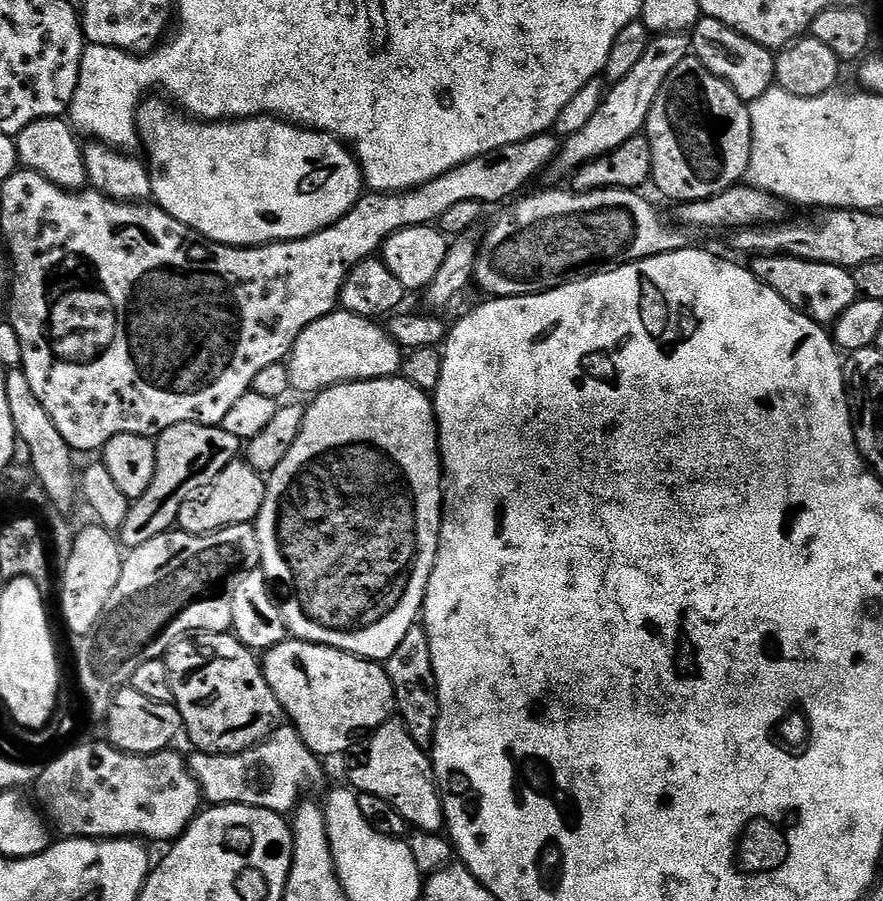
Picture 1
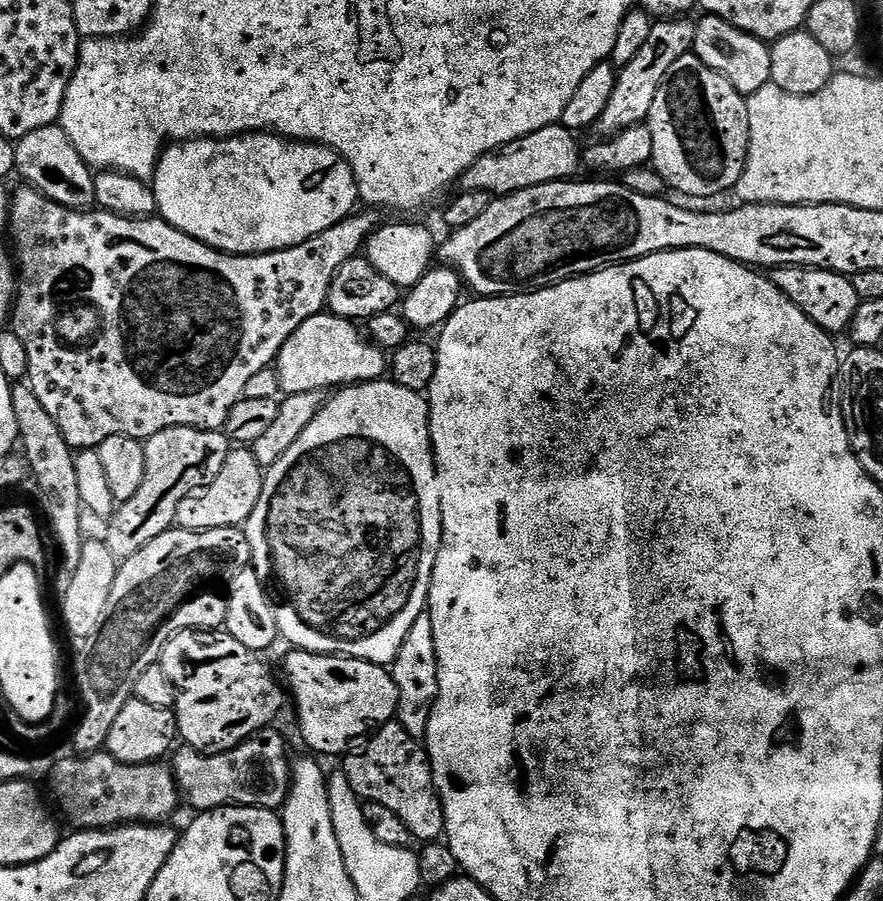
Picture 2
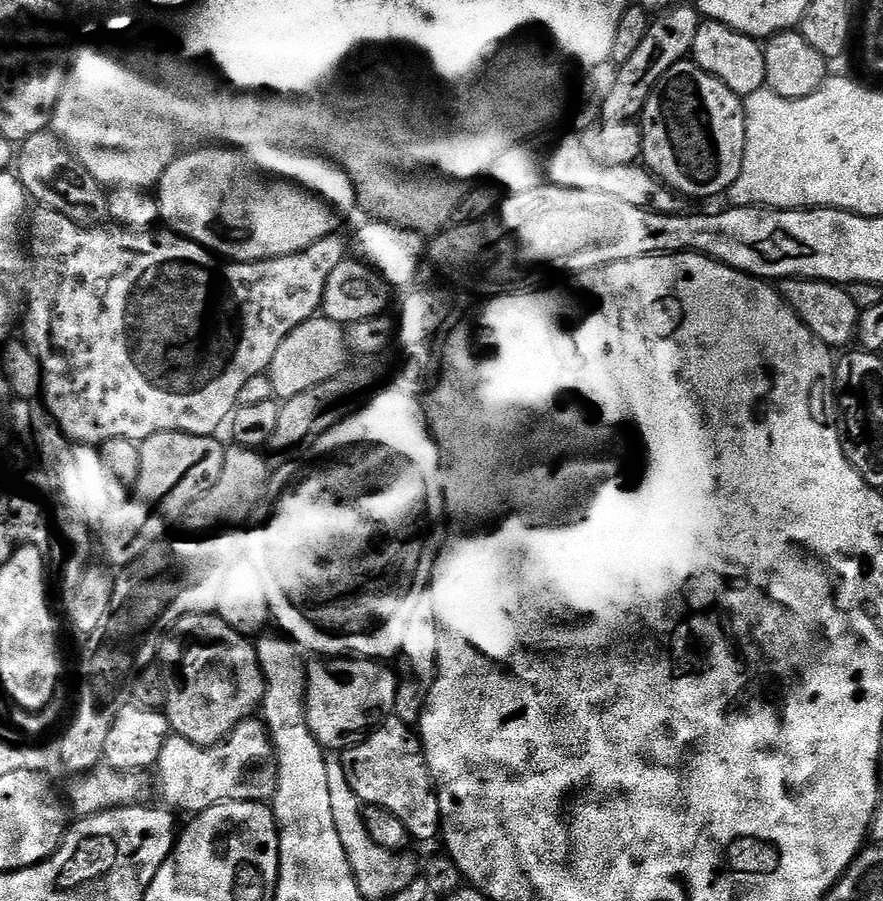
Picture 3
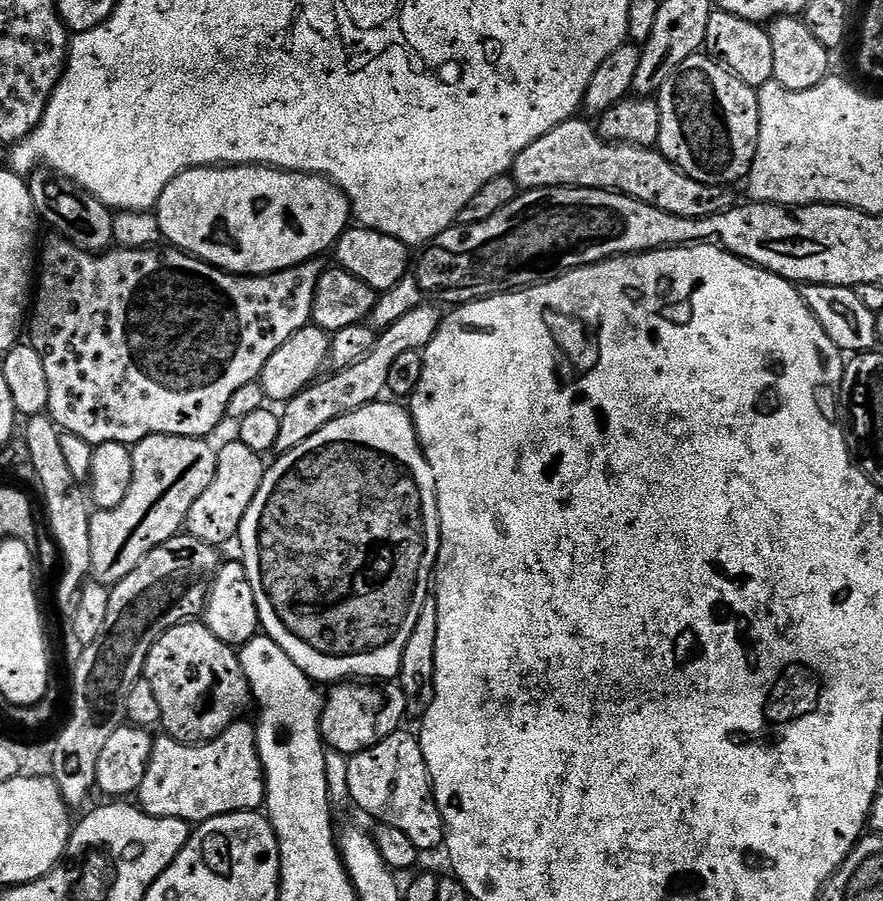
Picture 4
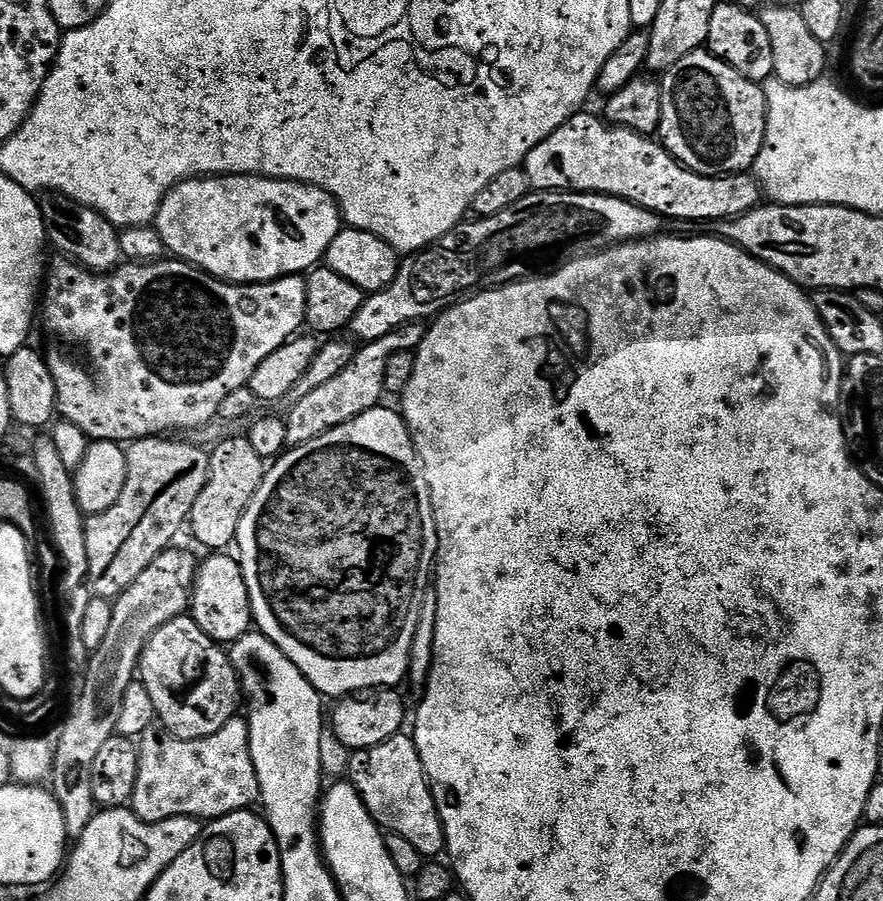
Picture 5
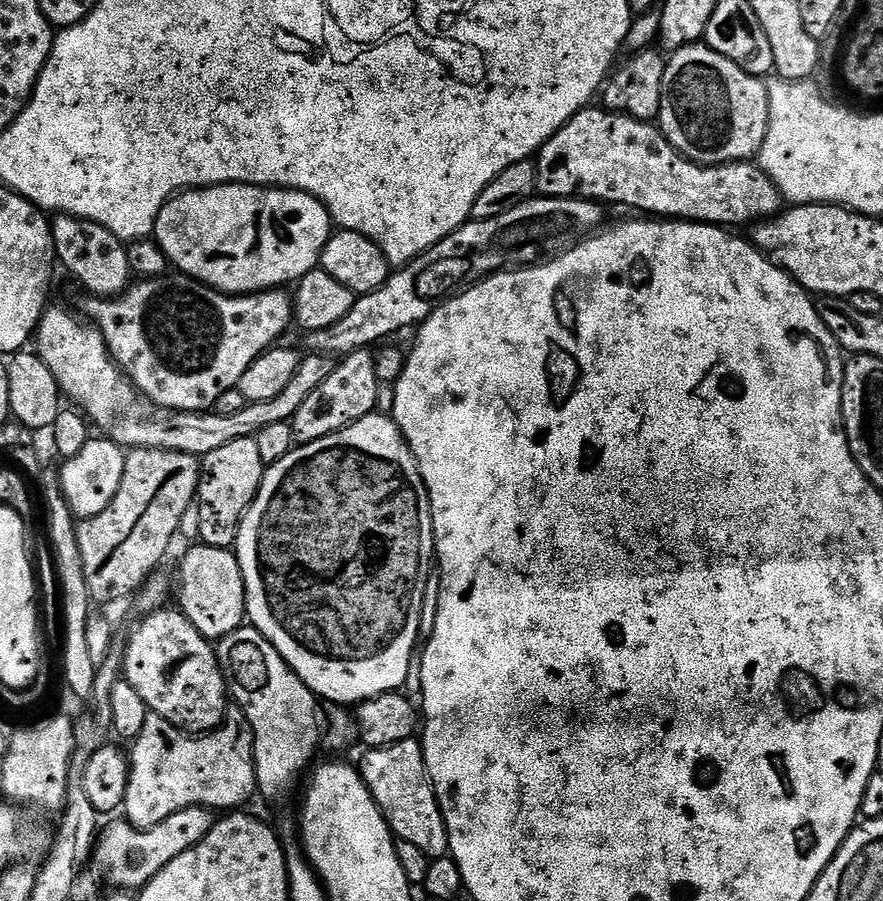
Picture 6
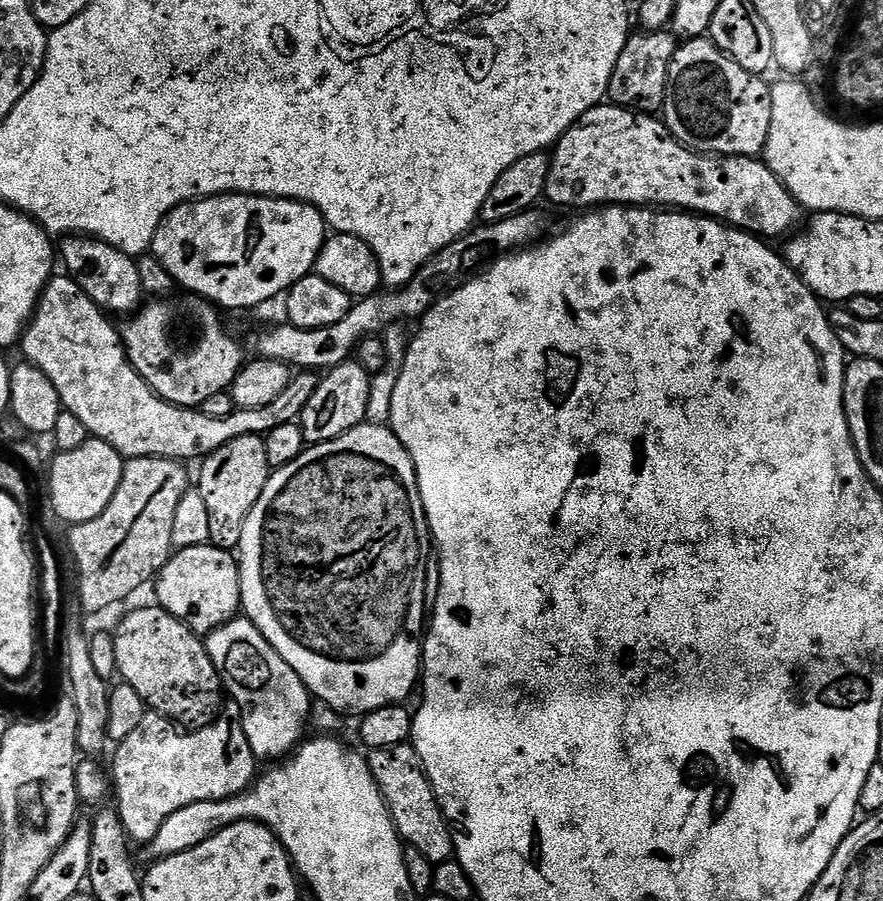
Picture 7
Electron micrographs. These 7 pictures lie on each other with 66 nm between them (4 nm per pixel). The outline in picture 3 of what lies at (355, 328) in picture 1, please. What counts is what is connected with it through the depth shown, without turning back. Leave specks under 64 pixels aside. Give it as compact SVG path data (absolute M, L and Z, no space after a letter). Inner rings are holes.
M322 314L311 316L302 322L302 326L290 330L282 346L278 346L278 351L274 353L266 373L270 378L273 397L280 402L289 400L294 398L294 394L302 394L345 371L347 364L344 363L350 360L350 353L344 333L341 324Z

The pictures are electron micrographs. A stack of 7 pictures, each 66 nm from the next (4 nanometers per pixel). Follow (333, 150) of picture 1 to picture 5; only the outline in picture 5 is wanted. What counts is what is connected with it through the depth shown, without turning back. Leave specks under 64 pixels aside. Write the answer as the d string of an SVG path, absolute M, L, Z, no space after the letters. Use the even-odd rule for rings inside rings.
M233 174L231 176L206 176L181 180L175 188L171 188L165 194L159 210L156 211L154 227L157 234L162 238L165 249L175 259L185 260L186 263L193 264L194 267L200 268L203 272L208 272L211 276L216 276L231 284L261 284L262 282L277 280L283 276L298 276L317 267L327 257L330 242L334 242L334 238L340 233L342 217L340 207L336 204L334 197L322 188L313 188L311 184L300 184L297 180L274 180L266 176Z

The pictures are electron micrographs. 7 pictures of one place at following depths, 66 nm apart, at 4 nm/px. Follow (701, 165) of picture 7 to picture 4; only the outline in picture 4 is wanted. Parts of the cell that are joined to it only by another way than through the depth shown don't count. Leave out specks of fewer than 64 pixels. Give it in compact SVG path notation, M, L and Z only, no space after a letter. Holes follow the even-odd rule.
M573 118L554 126L542 138L530 142L522 154L518 154L516 161L512 163L510 175L516 180L521 190L534 188L606 188L623 192L626 196L632 196L635 200L646 202L658 210L666 210L666 214L678 214L682 218L706 218L727 208L733 207L731 187L723 184L703 184L686 173L681 172L675 164L664 157L663 152L652 146L643 144L626 144L623 142L605 142L595 127L588 124L584 118Z

